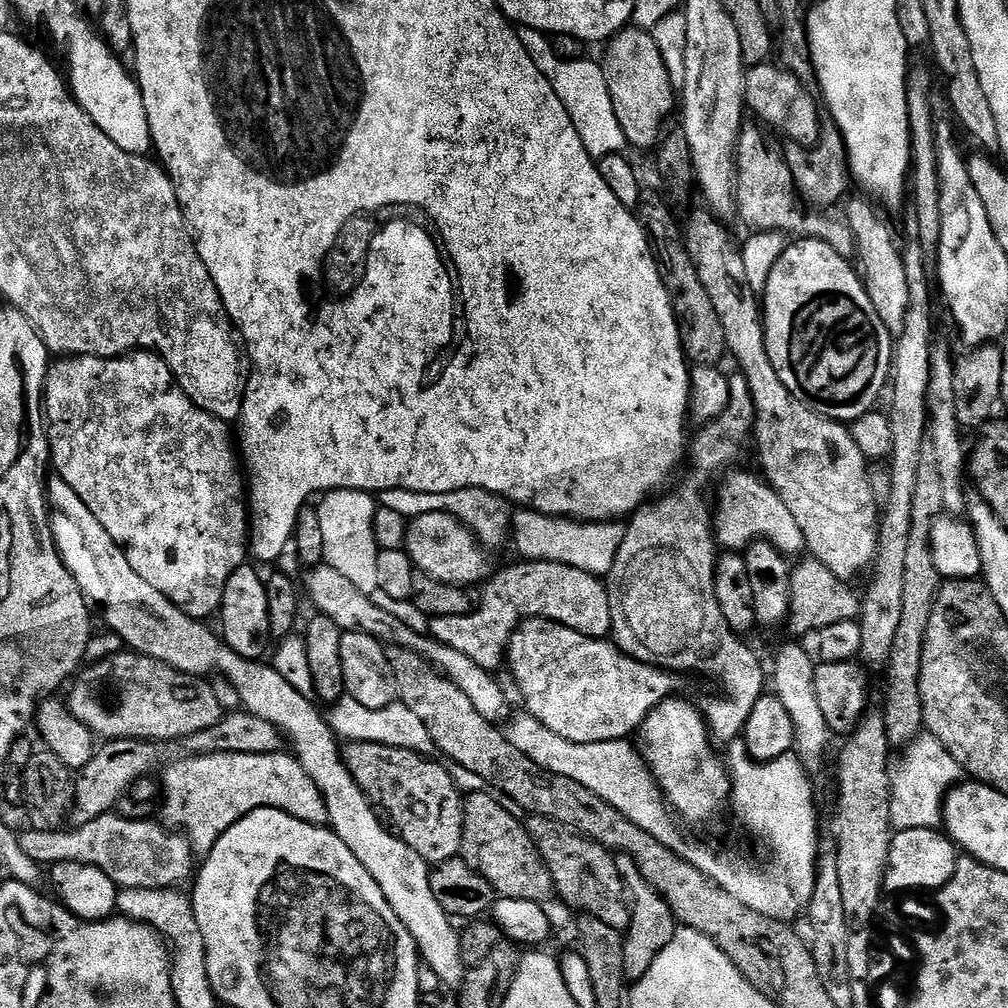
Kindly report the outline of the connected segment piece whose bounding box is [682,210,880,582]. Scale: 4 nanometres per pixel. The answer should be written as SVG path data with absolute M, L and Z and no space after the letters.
M707 210L692 212L688 221L683 221L682 239L688 253L692 255L702 286L706 286L706 294L710 294L710 302L714 302L714 310L718 310L718 318L722 318L722 330L726 332L728 352L736 359L735 367L744 375L750 386L756 411L754 444L760 447L760 464L765 472L763 475L772 489L780 495L782 502L786 502L786 510L794 514L794 522L798 522L798 530L802 530L807 551L838 579L845 582L855 581L854 578L859 572L867 573L871 569L872 562L876 559L880 533L880 516L874 502L874 494L870 494L868 481L869 461L865 460L862 450L858 450L854 442L851 431L841 421L818 414L810 410L810 406L798 402L798 398L794 398L794 394L786 390L782 378L778 378L774 362L770 362L764 345L761 301L750 282L746 282L746 269L742 263L740 248L728 241L728 232L720 224L723 223Z

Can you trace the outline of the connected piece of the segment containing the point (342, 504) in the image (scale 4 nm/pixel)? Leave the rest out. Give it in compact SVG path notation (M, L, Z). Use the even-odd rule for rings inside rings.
M463 488L446 494L422 494L414 490L386 490L377 497L370 492L358 490L336 489L327 493L324 500L318 504L316 513L318 523L322 526L322 546L324 547L324 563L329 564L342 578L354 582L358 590L372 593L378 590L378 554L381 547L376 543L374 534L374 514L379 507L394 510L406 518L445 512L460 520L472 532L481 545L489 549L500 548L510 540L512 531L513 505L508 503L505 496L494 494L485 488Z

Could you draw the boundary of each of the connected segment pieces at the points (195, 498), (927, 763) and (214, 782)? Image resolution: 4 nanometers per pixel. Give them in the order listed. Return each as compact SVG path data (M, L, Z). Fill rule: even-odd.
M137 350L123 356L66 356L49 363L48 373L44 378L44 394L42 407L46 421L46 435L50 449L50 464L55 475L65 480L90 506L90 514L102 522L102 530L114 538L114 542L126 554L130 566L143 578L150 582L158 594L166 594L178 610L187 616L192 616L201 622L207 621L207 616L215 617L220 611L220 603L226 590L226 582L234 570L238 570L246 563L250 556L248 533L250 531L250 517L248 501L246 499L246 476L242 471L241 461L238 459L237 449L234 447L234 436L228 433L229 425L216 416L211 416L202 410L192 399L185 396L184 391L176 383L176 376L162 357L154 352Z
M920 734L899 754L900 761L891 765L892 801L890 818L893 829L905 832L915 828L939 829L944 814L944 797L962 780L960 763L938 742L938 738Z
M287 751L274 754L184 756L173 759L163 769L163 776L163 823L169 829L179 830L187 836L196 854L208 853L222 833L234 826L234 822L259 808L282 810L302 822L321 826L328 824L328 807L318 786L314 786L310 774L306 774L295 756ZM215 764L220 764L220 776L208 776Z

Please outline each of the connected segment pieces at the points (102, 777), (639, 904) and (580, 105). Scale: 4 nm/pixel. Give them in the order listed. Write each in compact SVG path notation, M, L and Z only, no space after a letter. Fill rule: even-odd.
M109 740L95 749L90 762L74 780L70 820L73 825L94 822L94 818L109 815L125 789L143 776L159 773L173 759L173 745L158 740Z
M616 856L618 874L624 880L627 895L630 897L632 920L628 923L624 938L624 974L629 981L635 982L650 970L654 958L674 938L678 927L675 912L663 892L641 873L633 856Z
M521 27L518 35L530 58L534 58L534 66L538 66L548 84L554 86L554 94L562 98L562 106L566 106L570 122L574 122L574 130L578 130L578 138L582 138L582 146L586 146L593 158L623 153L629 142L626 134L622 134L622 126L618 126L618 114L614 114L614 102L606 86L603 67L587 58L560 59L554 54L551 39L537 28Z

